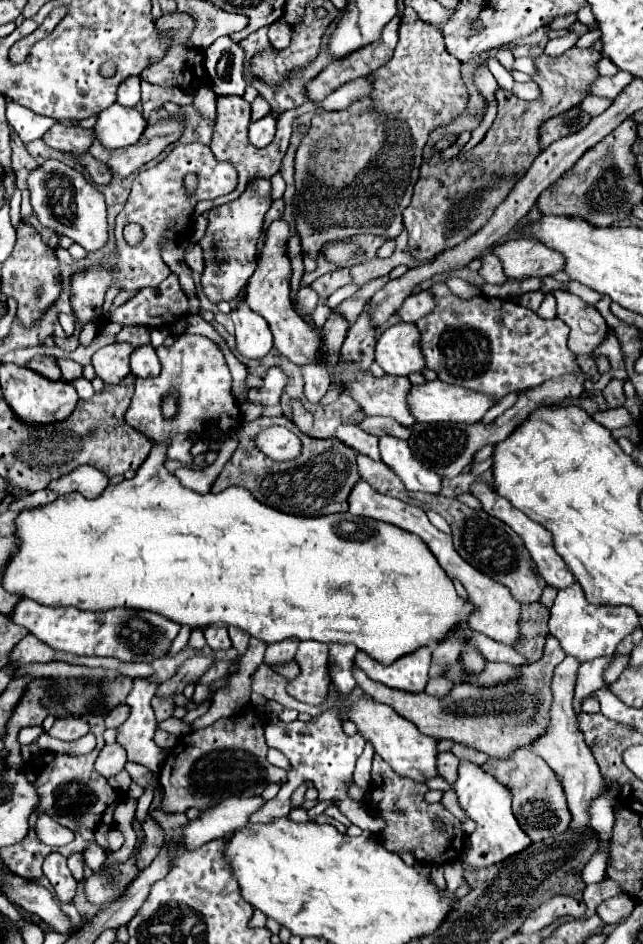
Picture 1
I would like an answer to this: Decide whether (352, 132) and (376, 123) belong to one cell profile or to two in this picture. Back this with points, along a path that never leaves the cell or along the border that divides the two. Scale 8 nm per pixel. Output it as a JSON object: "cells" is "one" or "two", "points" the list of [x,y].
{"cells":"one","points":[[363,126]]}

